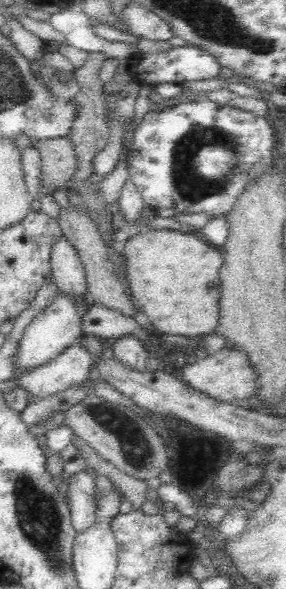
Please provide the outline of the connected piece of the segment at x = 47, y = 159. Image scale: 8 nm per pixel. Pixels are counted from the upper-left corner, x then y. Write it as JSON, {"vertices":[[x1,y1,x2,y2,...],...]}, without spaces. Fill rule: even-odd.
{"vertices":[[70,134,44,139,38,147,42,163,40,180,42,187,53,192,67,188,78,168,78,157]]}

